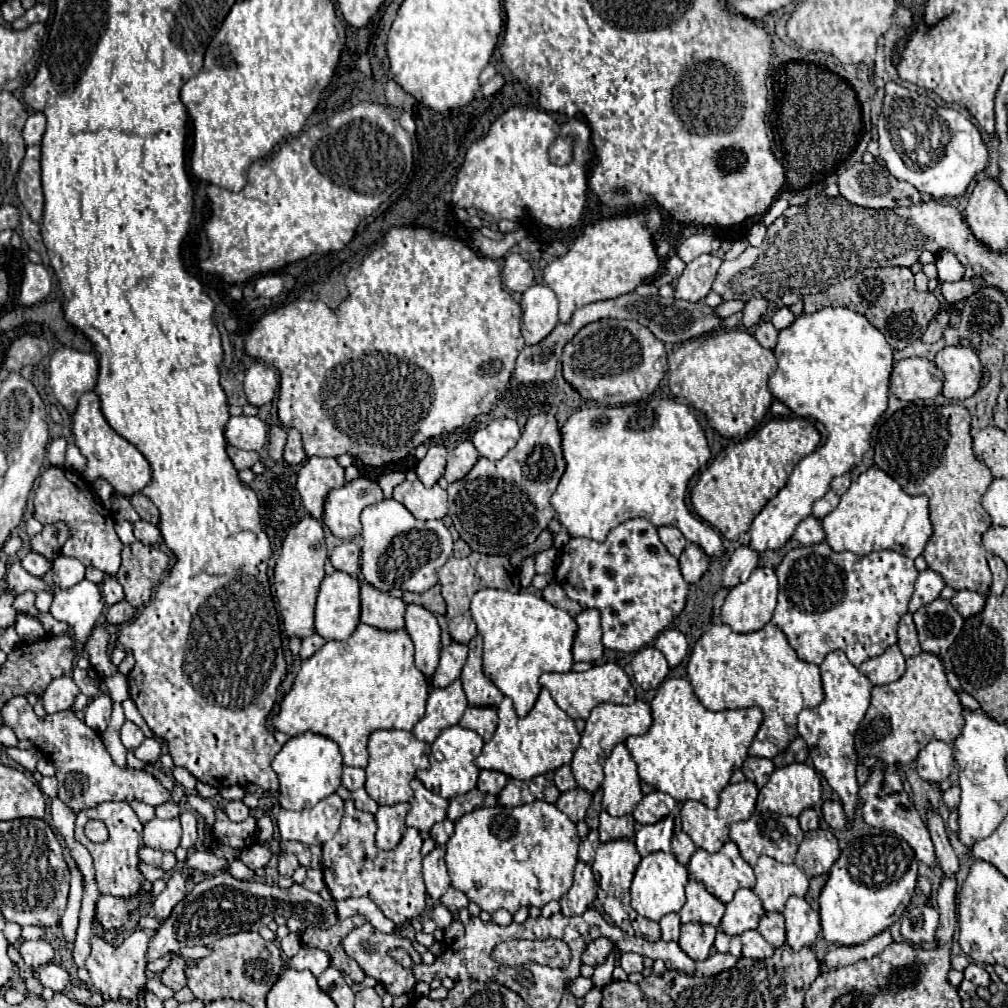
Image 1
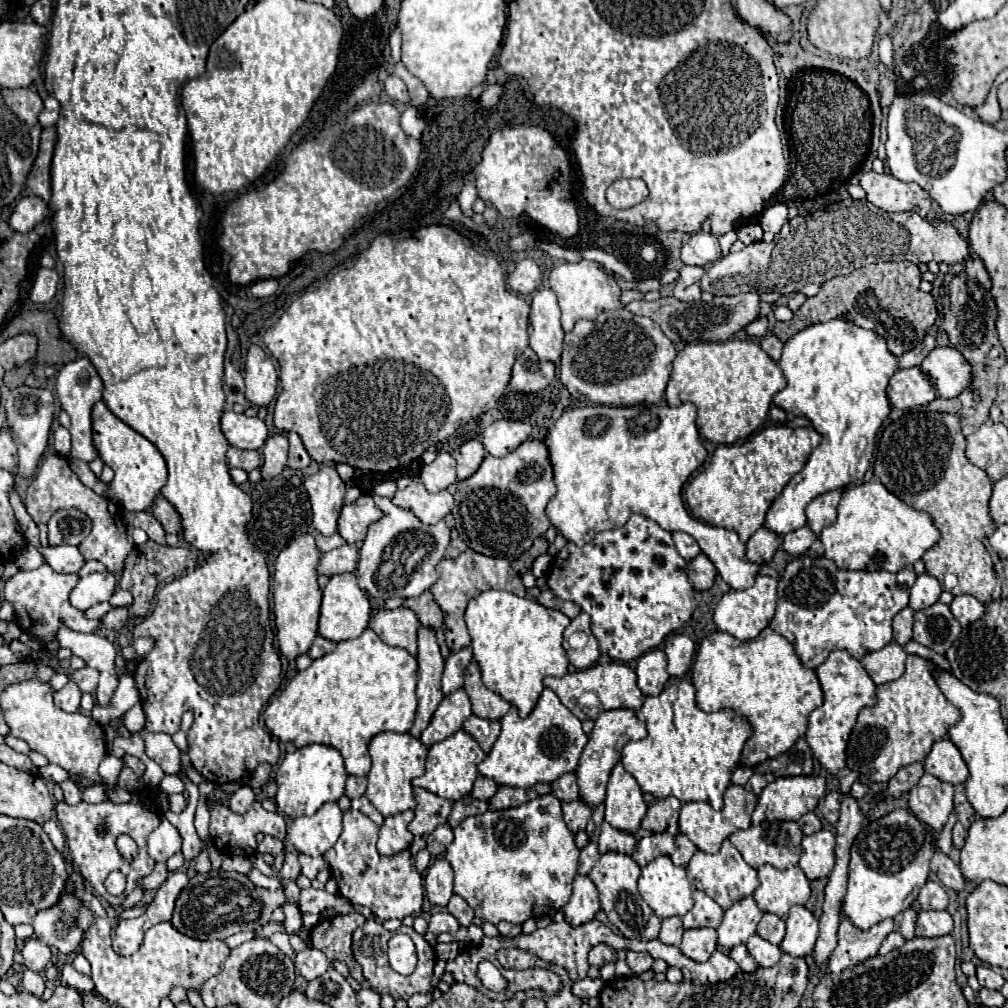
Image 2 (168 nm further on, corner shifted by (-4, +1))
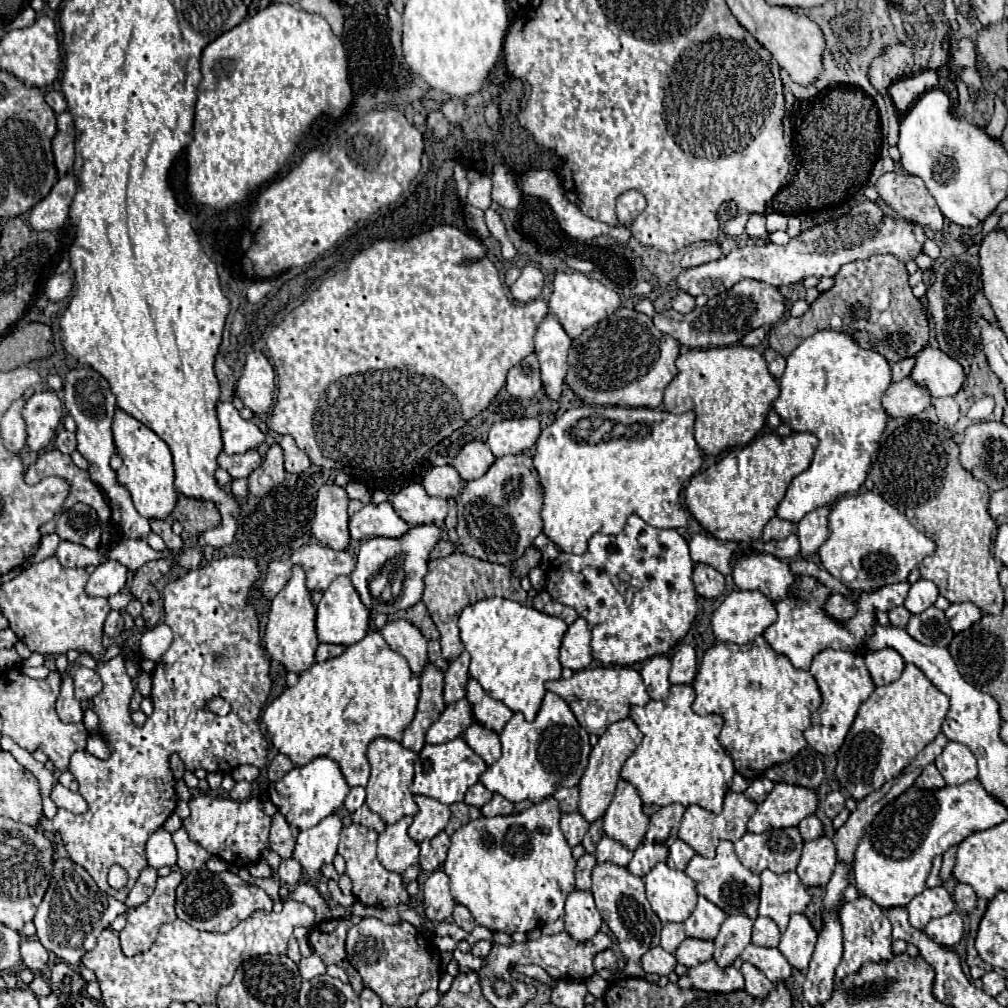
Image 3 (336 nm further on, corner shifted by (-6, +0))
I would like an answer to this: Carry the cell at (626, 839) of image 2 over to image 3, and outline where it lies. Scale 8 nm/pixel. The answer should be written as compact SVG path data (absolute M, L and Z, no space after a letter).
M605 835L605 837L599 841L599 845L597 845L595 857L597 857L597 863L609 861L609 863L627 867L629 861L631 861L631 857L633 857L633 853L627 851L621 843L617 843L617 841L613 841L613 839L609 839L609 837Z

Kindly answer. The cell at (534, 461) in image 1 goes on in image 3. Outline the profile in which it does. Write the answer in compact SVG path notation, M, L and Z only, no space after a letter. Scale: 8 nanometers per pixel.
M525 453L501 457L489 467L489 471L481 479L465 483L461 491L457 523L459 545L471 557L511 565L541 533L541 509L543 491L539 487L537 471L531 457L527 457Z

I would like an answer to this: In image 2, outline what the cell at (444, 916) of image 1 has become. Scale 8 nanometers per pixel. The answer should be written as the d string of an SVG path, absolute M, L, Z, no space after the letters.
M437 912L431 916L429 920L429 932L433 934L441 934L441 932L449 932L451 936L459 930L459 922L455 920L455 916L451 916L449 912Z

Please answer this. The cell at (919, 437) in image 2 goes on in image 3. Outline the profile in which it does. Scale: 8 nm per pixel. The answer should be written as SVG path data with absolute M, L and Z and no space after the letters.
M909 419L887 437L869 475L881 497L935 541L935 553L919 565L921 577L933 581L939 595L949 603L971 601L983 613L999 615L1005 600L991 555L997 525L987 513L989 489L959 465L959 447L951 439L949 429L929 421Z

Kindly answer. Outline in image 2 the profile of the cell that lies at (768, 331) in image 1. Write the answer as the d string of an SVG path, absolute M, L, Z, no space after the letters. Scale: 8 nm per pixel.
M767 334L761 342L761 348L773 358L773 360L779 360L781 358L781 350L783 350L783 342L775 336L775 334Z

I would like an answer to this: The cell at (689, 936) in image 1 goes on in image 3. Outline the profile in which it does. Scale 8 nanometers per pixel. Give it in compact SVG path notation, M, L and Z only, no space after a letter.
M685 939L675 957L677 957L677 963L679 965L685 965L685 967L695 967L699 963L705 963L713 957L713 941L703 941L703 939Z

